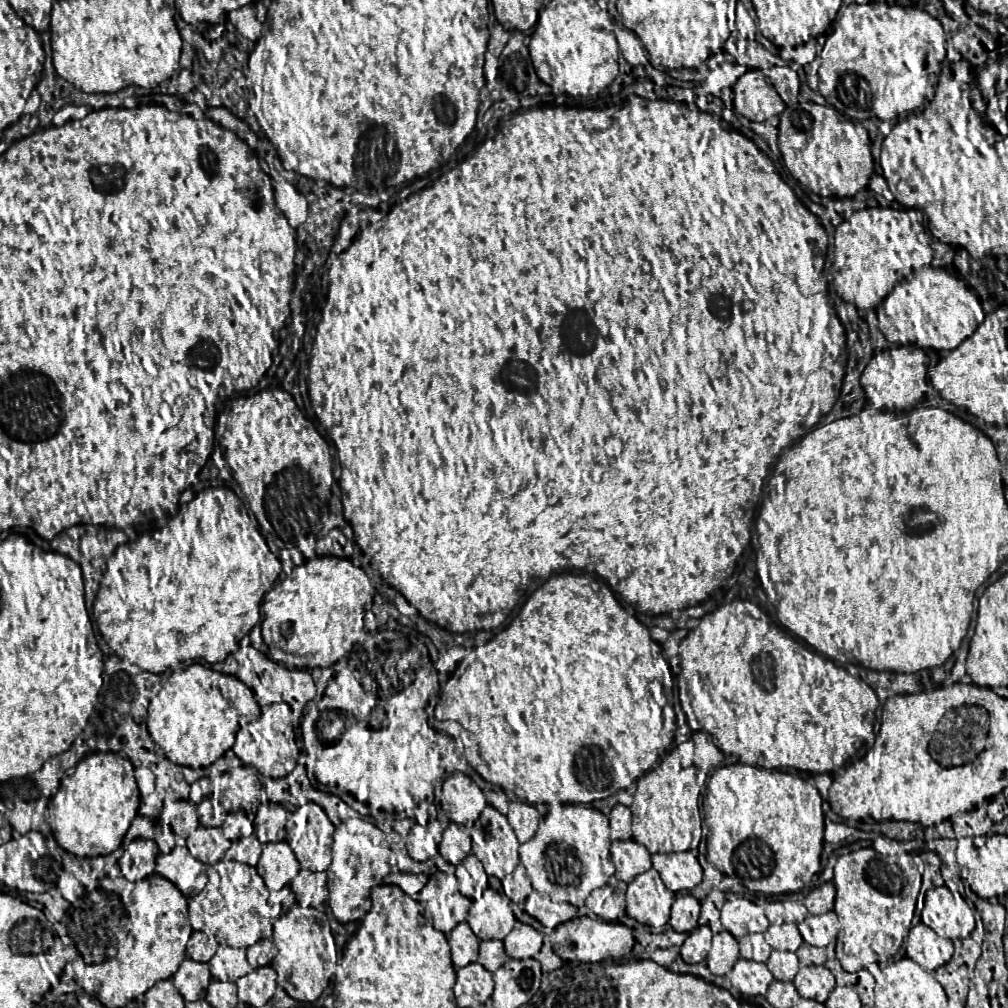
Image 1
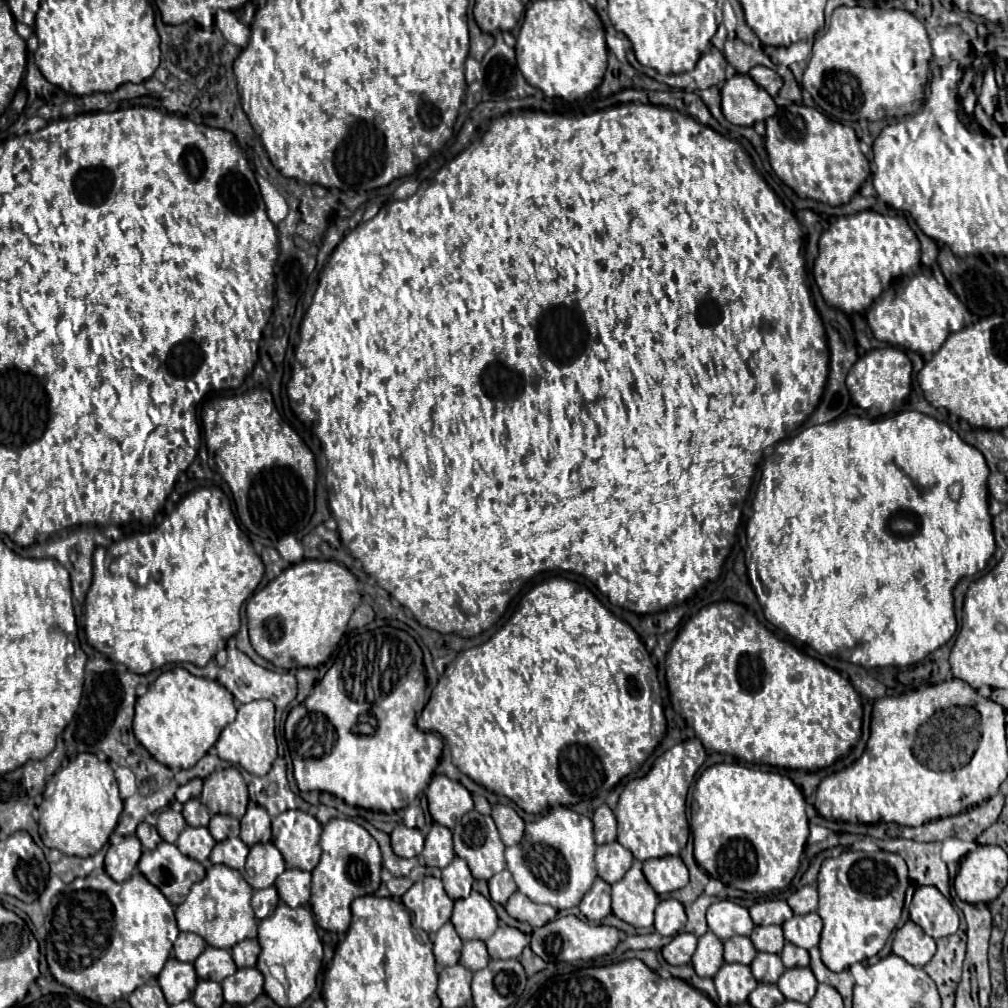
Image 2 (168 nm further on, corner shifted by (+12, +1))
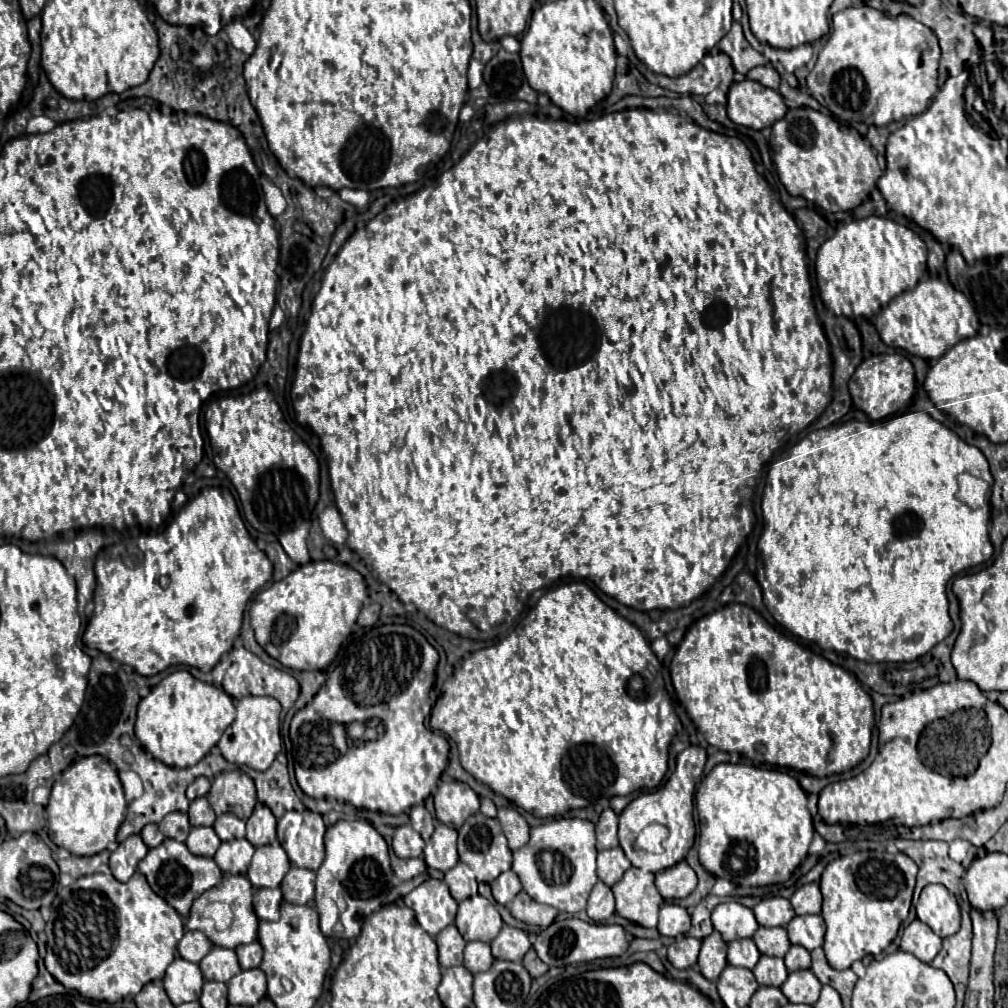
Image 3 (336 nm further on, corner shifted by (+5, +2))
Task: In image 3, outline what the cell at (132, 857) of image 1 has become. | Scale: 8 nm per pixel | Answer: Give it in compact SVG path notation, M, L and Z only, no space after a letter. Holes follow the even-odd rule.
M129 835L119 847L111 853L109 867L117 881L129 881L131 875L137 871L139 861L147 855L147 847L139 835Z

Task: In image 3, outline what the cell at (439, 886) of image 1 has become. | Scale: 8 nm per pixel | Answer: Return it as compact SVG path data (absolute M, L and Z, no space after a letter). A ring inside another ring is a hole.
M427 879L409 895L405 895L403 901L415 911L419 925L431 937L455 921L457 901L451 897L449 887L439 879Z

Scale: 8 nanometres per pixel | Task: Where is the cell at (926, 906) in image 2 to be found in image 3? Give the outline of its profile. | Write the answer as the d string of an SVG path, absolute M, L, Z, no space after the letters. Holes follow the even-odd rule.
M927 885L917 901L917 917L927 923L939 937L959 931L961 915L957 899L943 885Z

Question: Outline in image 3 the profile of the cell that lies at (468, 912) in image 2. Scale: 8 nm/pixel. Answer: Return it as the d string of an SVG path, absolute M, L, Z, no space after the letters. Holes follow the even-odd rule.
M473 895L459 903L455 925L465 941L489 943L501 931L503 921L491 901L481 895Z

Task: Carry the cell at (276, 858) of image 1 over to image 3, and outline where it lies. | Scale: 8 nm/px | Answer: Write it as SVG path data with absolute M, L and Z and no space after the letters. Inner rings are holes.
M275 841L267 847L257 847L247 871L247 879L253 887L279 887L289 869L289 857L283 851L281 843Z

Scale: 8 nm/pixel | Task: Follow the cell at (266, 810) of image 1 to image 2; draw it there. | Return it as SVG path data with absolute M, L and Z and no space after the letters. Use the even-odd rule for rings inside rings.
M250 802L244 818L240 820L240 824L242 824L240 838L244 840L244 844L254 846L258 842L270 842L272 840L272 836L270 836L270 822L272 820L270 820L268 812L262 806Z

